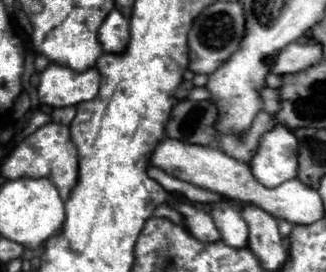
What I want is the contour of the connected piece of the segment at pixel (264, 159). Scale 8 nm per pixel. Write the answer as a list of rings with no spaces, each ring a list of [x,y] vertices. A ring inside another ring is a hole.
[[[271,129],[265,137],[261,137],[261,145],[249,165],[253,177],[265,187],[277,187],[283,181],[293,179],[297,175],[297,137],[289,129]]]

